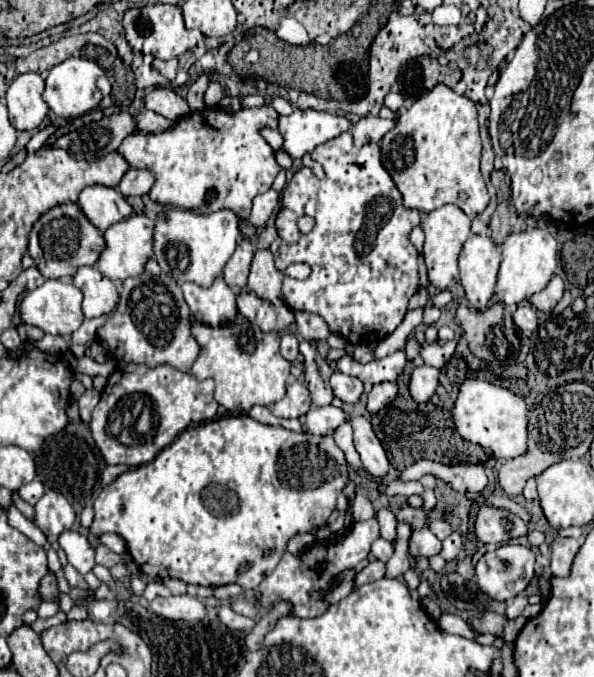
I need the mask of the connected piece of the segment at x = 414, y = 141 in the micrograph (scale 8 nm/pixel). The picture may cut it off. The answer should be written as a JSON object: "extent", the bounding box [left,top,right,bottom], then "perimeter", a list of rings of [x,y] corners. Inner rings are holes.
{"extent":[379,85,489,215],"perimeter":[[[437,85],[431,93],[417,99],[409,111],[401,113],[395,129],[391,129],[379,145],[383,165],[391,173],[395,185],[399,187],[405,207],[429,213],[441,205],[453,203],[461,207],[467,215],[479,215],[487,207],[489,193],[479,171],[482,143],[477,121],[477,105],[465,95],[457,95],[447,85]]]}

